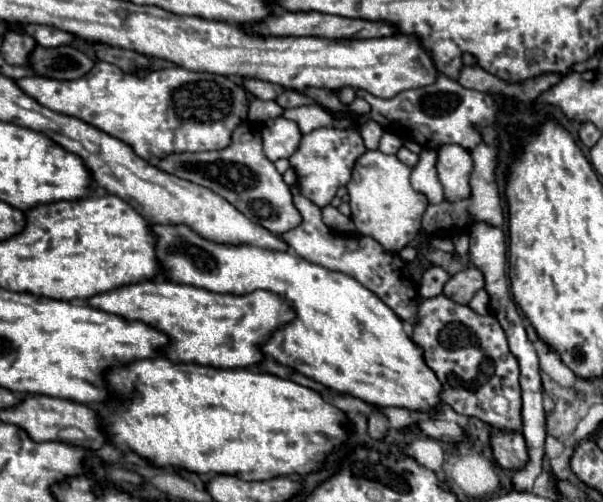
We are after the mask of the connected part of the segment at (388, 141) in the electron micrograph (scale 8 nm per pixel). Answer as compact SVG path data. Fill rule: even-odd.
M384 133L382 139L380 139L380 145L378 145L378 149L380 149L382 153L392 153L392 155L394 155L400 147L402 147L402 141L400 141L394 133Z

